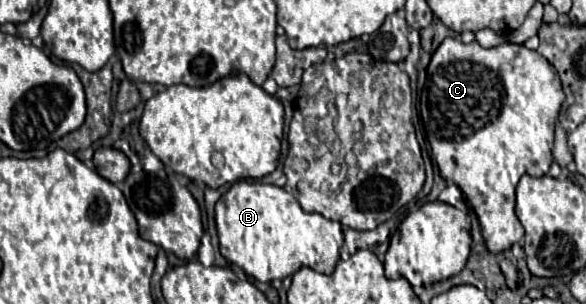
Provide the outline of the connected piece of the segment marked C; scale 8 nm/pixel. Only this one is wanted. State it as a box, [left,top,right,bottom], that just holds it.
[419,38,565,254]

